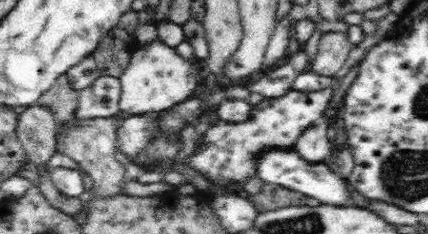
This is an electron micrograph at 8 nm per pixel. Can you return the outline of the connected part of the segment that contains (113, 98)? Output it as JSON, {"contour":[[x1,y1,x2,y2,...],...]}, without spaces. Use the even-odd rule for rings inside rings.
{"contour":[[101,75,90,87,78,91,78,102,70,120,58,127,58,135,69,135,73,127,79,127,85,119,100,119,119,113,121,101,121,83,119,78]]}

